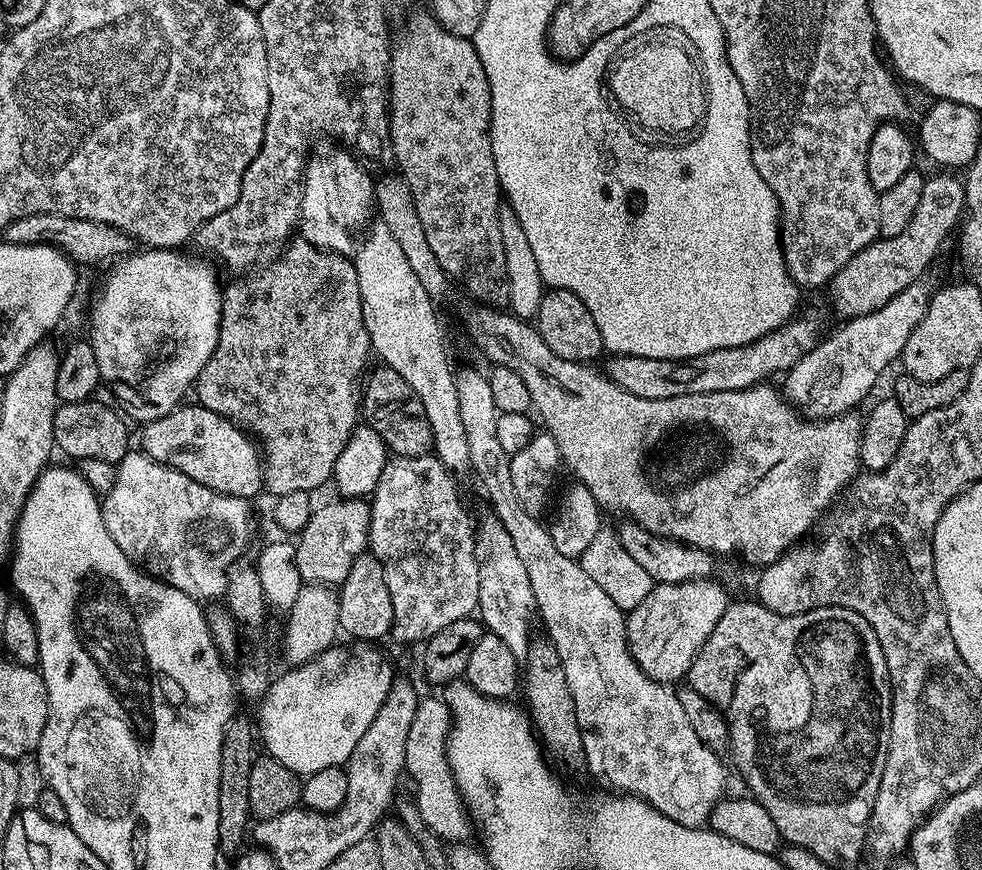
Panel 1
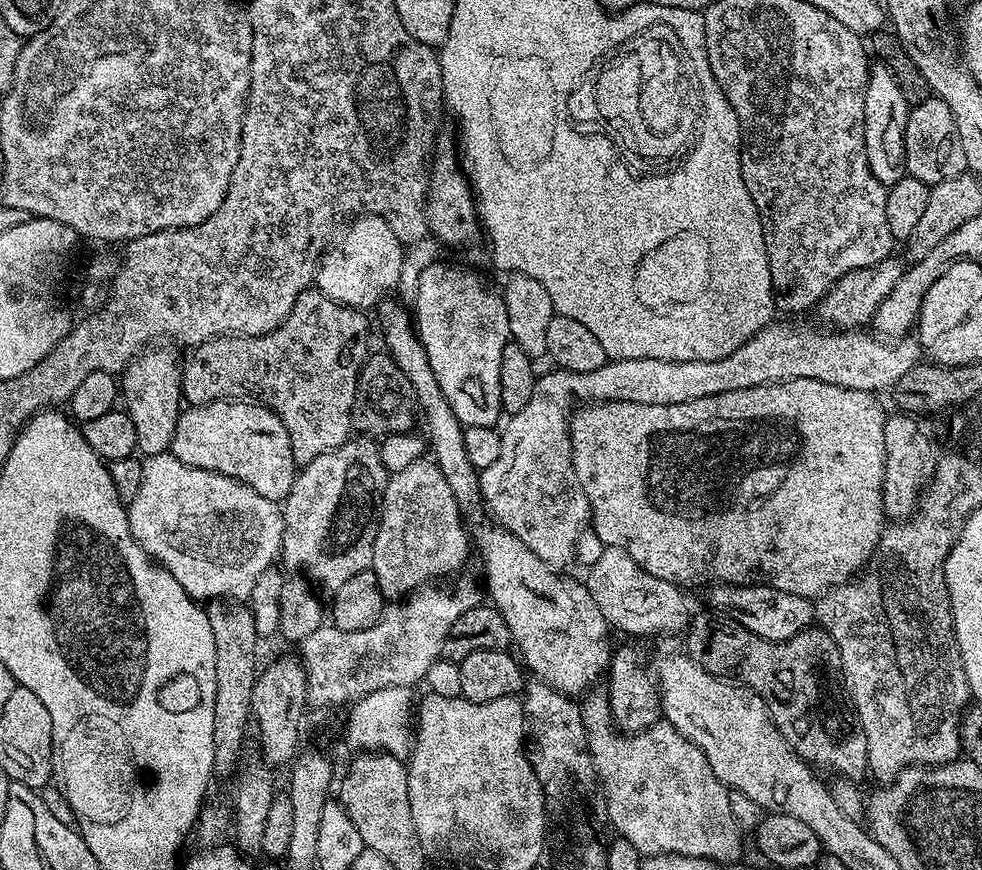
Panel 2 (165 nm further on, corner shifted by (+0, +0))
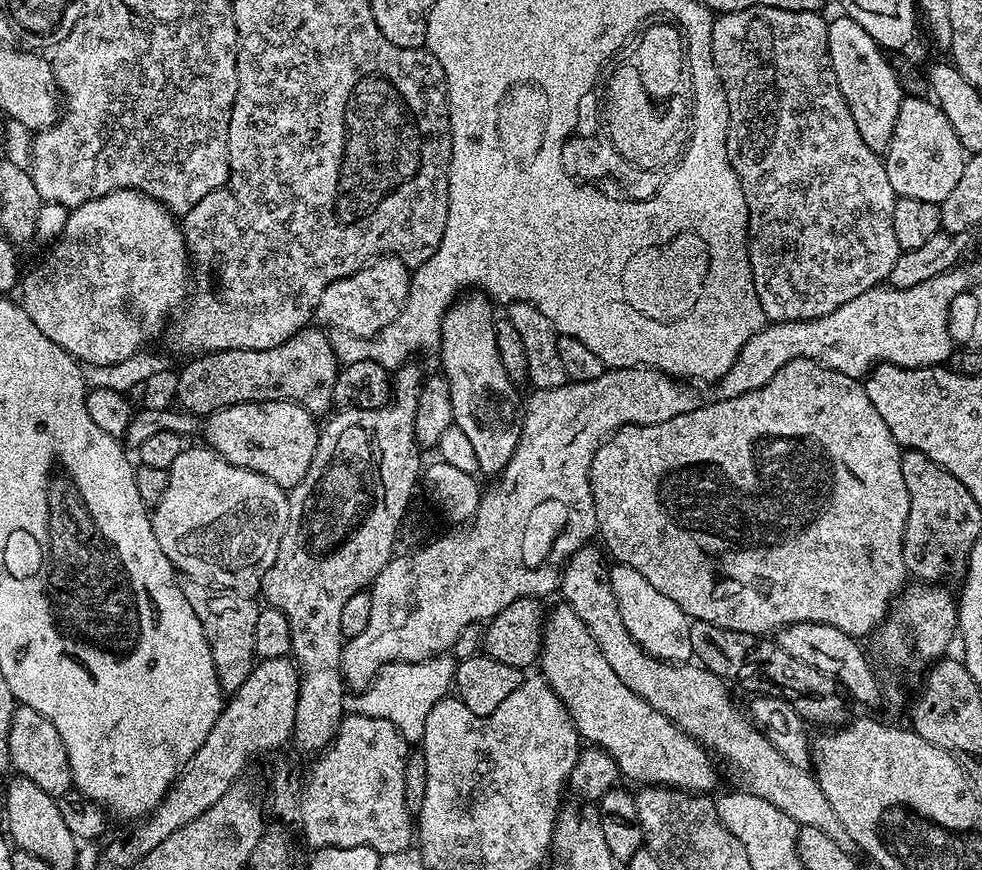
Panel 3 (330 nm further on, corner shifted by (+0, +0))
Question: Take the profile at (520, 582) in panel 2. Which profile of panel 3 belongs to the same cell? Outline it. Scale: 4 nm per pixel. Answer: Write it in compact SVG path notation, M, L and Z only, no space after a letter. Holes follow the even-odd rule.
M557 604L553 612L551 609L547 613L544 622L538 672L570 714L576 731L589 745L608 752L617 764L619 775L637 780L637 785L711 793L716 784L717 761L713 753L672 724L666 714L654 710L650 702L634 694L634 690L614 674L606 658L602 658L602 650L598 650L598 642L590 638L586 622L574 614L570 605Z

